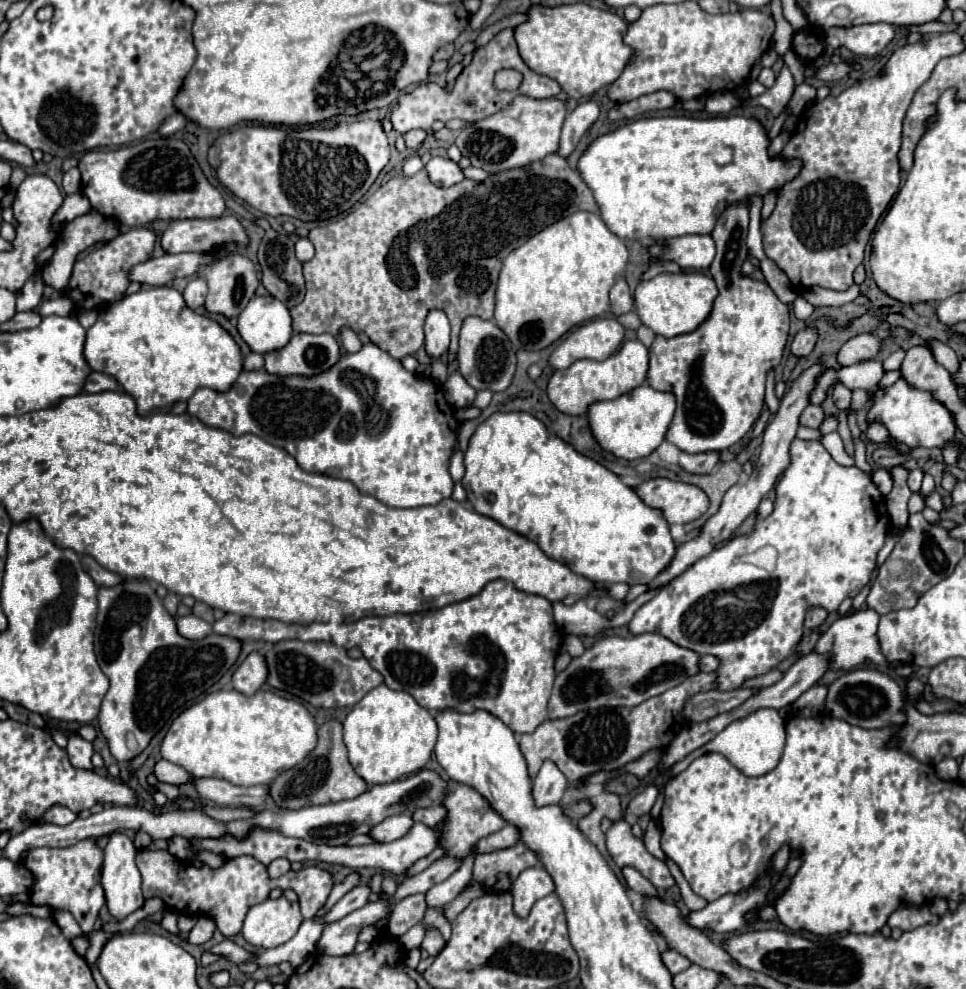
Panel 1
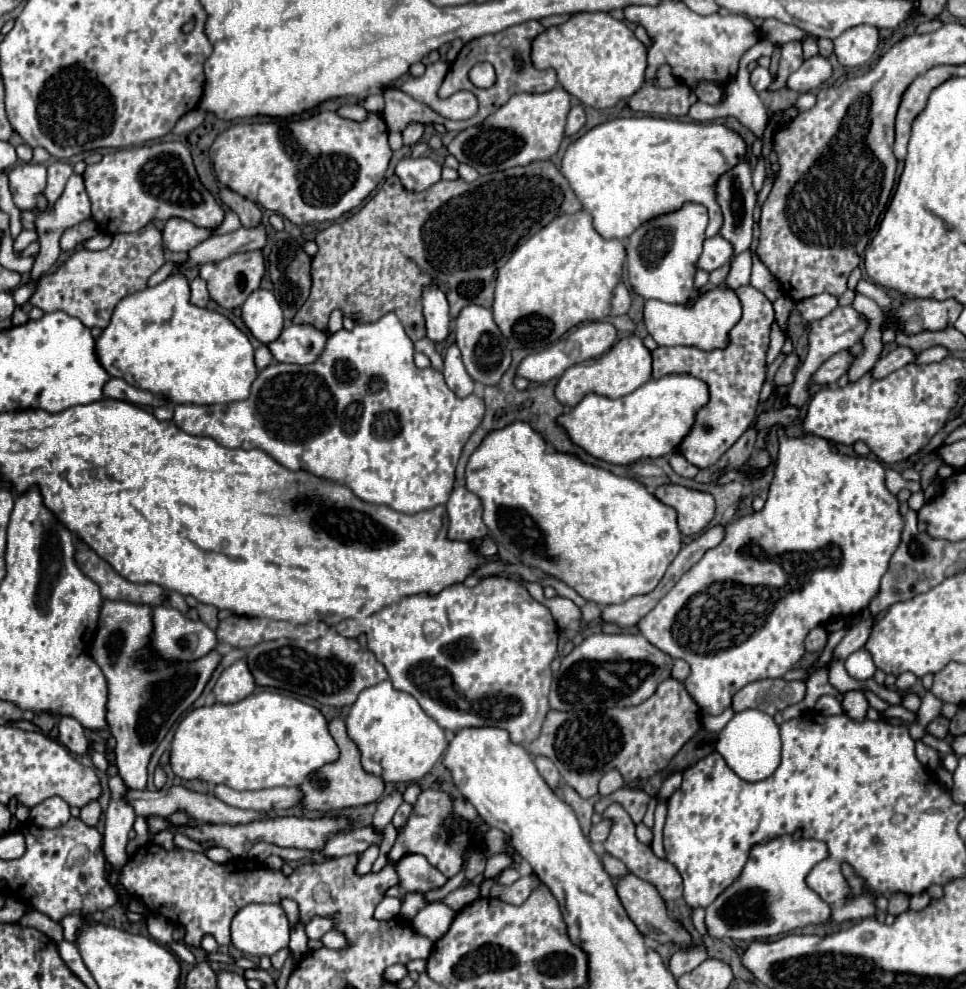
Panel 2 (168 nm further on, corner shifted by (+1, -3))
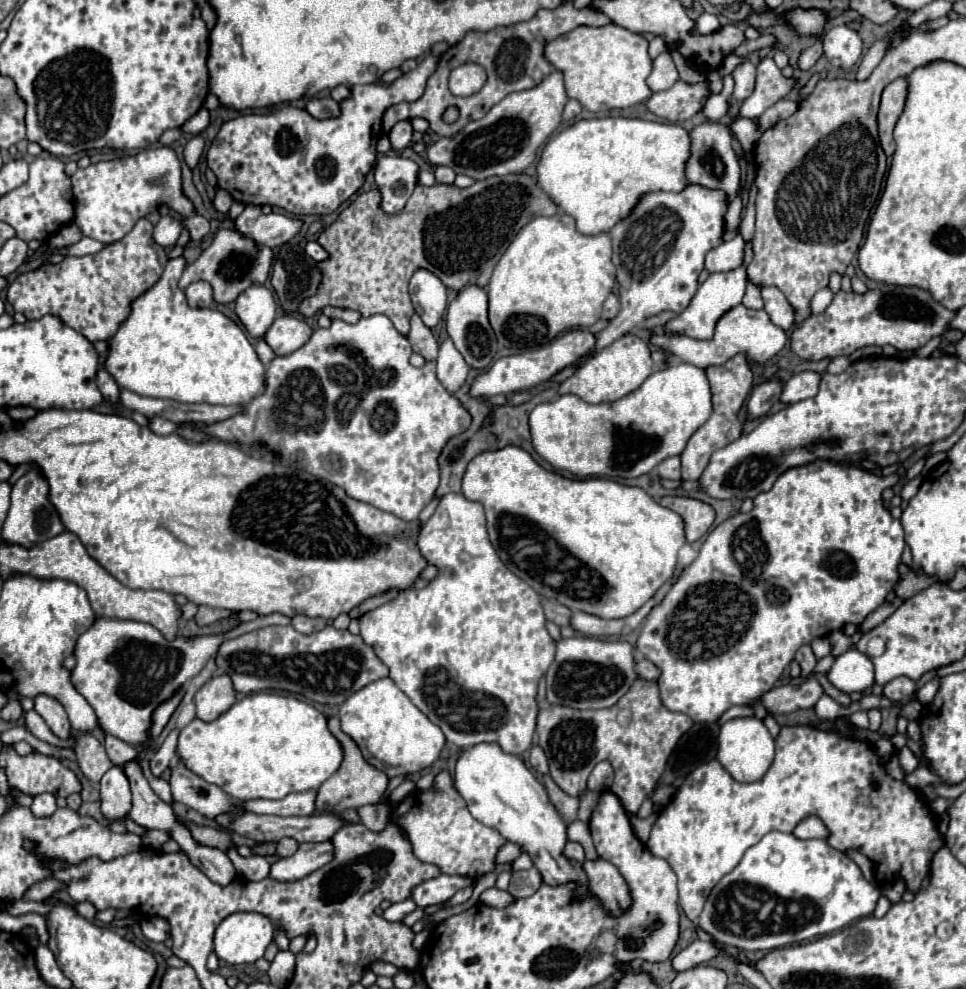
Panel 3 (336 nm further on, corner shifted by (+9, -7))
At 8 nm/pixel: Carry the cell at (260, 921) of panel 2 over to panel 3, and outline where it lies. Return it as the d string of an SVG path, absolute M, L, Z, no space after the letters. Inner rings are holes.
M236 912L220 922L214 934L214 952L228 964L252 964L264 956L266 946L274 938L274 924L258 912Z

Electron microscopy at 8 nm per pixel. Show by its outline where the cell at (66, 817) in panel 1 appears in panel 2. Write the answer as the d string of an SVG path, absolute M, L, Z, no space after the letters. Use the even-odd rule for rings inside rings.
M52 796L52 798L46 798L44 802L36 804L30 810L30 818L36 826L58 828L70 820L70 806L60 796Z

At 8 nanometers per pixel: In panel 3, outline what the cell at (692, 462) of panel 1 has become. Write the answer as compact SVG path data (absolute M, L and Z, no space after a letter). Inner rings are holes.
M680 456L666 458L658 464L658 474L660 478L670 478L670 480L680 480Z

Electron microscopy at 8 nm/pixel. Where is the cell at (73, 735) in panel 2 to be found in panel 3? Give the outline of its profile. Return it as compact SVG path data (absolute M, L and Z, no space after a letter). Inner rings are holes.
M36 696L34 698L34 710L44 718L48 728L58 736L58 738L68 738L72 734L70 720L62 708L62 704L50 696Z

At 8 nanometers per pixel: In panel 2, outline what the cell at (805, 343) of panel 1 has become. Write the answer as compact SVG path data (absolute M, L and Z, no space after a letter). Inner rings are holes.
M790 354L790 356L782 362L782 366L778 368L778 372L776 372L776 376L774 376L774 384L776 384L776 386L792 386L796 368L798 368L798 356L796 356L796 354Z

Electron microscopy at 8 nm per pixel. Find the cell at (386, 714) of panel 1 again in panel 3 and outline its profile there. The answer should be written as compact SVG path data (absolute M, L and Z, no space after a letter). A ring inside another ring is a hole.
M390 678L376 680L354 692L340 706L338 716L342 722L342 732L358 744L364 760L382 770L388 778L412 776L430 768L446 742L442 730L432 724Z

